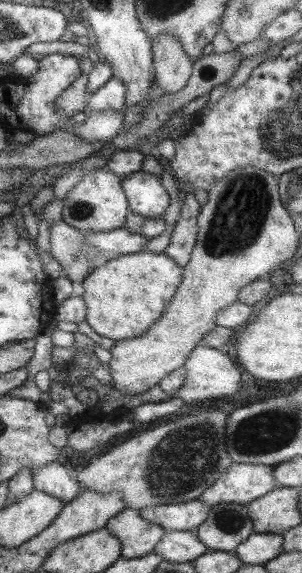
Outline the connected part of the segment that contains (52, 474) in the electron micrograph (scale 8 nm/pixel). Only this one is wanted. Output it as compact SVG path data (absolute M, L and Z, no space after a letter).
M58 461L32 469L32 484L35 490L56 497L64 504L72 501L82 489L81 484L76 479L71 479L66 467Z

